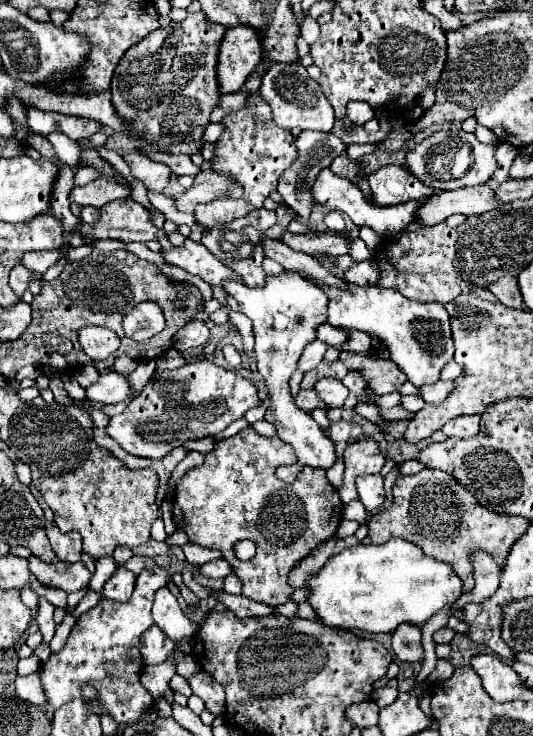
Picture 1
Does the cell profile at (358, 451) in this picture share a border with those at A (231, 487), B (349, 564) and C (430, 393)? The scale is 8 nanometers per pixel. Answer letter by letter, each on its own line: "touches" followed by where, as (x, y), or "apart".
A: touches (340, 497)
B: apart
C: apart

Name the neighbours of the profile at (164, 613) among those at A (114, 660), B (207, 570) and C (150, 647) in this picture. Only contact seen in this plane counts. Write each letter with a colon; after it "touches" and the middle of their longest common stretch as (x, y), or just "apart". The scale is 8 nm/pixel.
A: touches (153, 602)
B: apart
C: touches (164, 632)

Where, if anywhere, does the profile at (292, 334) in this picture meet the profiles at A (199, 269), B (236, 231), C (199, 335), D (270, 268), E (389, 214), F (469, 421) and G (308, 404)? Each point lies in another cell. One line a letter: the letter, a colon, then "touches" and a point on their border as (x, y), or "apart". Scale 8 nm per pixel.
A: touches (230, 278)
B: touches (254, 287)
C: apart
D: touches (277, 275)
E: apart
F: apart
G: touches (299, 406)

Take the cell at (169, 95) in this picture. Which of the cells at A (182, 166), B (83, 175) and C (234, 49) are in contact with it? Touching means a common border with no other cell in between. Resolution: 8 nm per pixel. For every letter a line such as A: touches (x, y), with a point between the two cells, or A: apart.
A: touches (162, 151)
B: apart
C: touches (217, 62)

